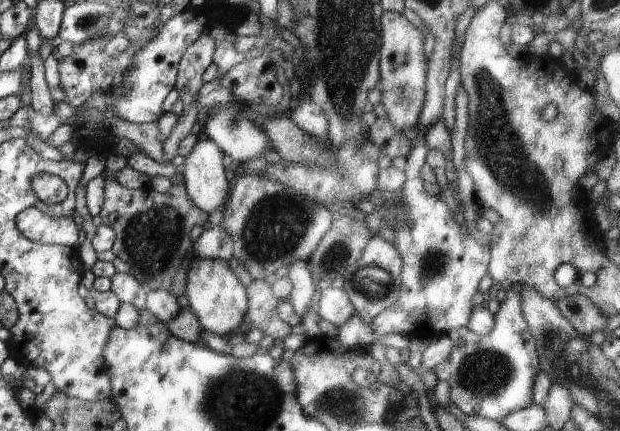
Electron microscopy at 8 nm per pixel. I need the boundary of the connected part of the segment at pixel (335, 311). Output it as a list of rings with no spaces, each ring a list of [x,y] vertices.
[[[327,287],[320,291],[318,298],[318,313],[326,322],[327,329],[341,327],[356,314],[354,305],[349,301],[347,292],[336,287]]]

